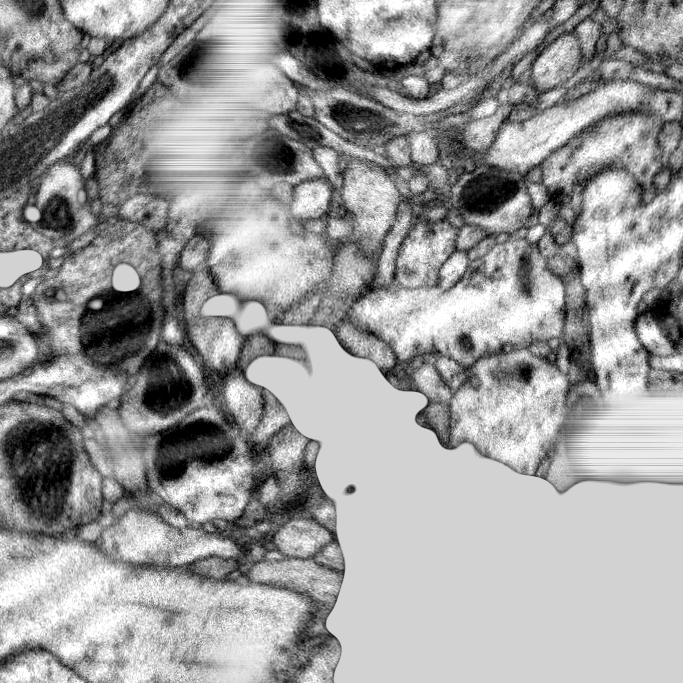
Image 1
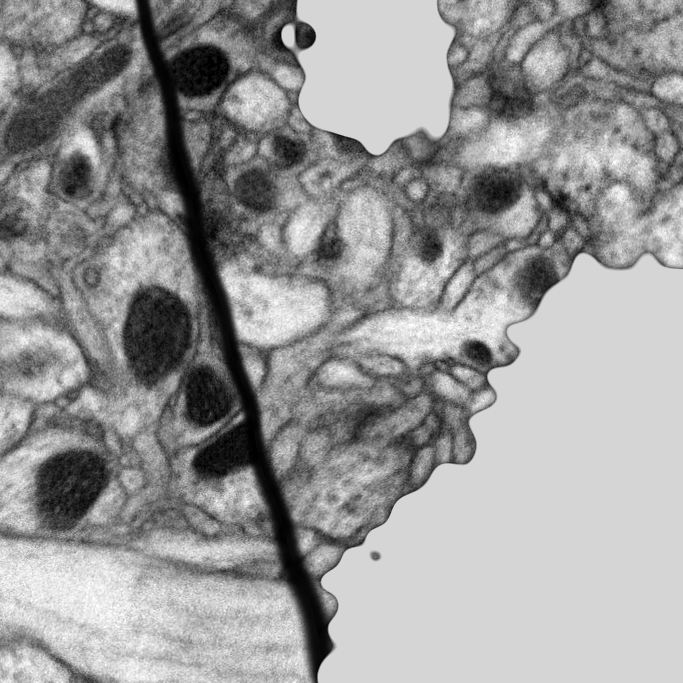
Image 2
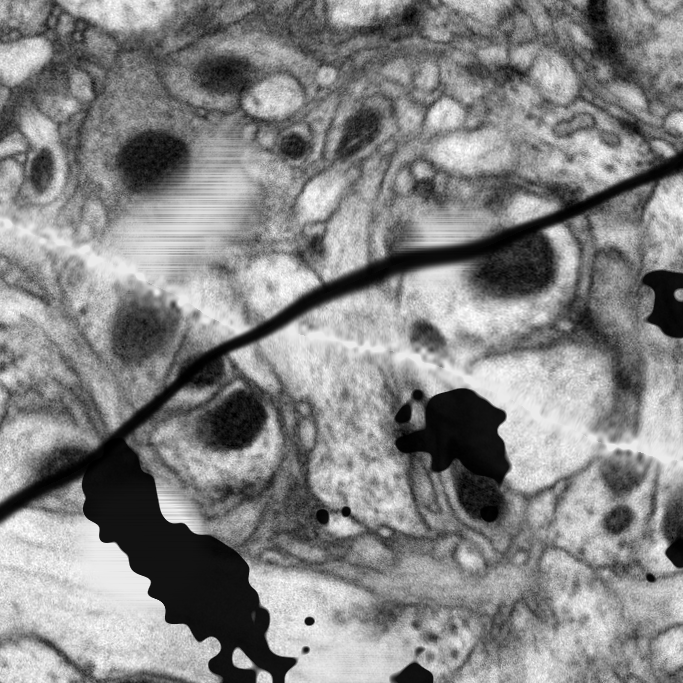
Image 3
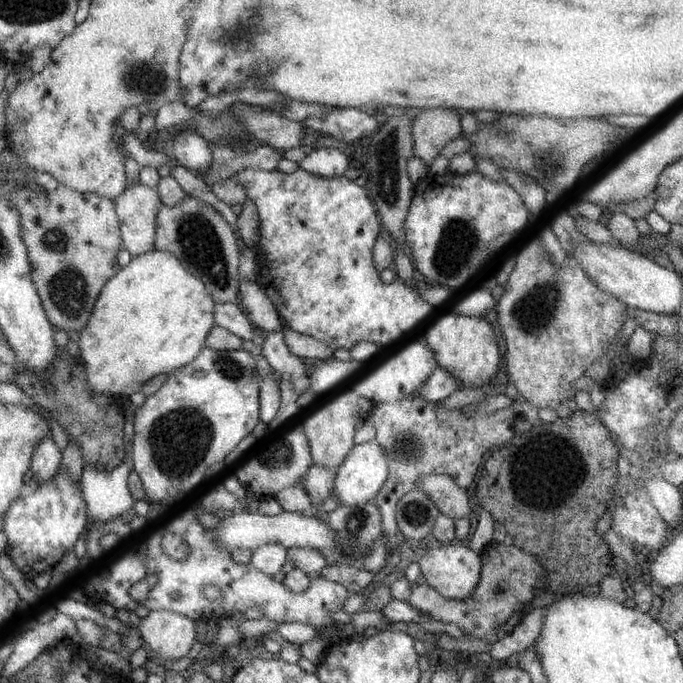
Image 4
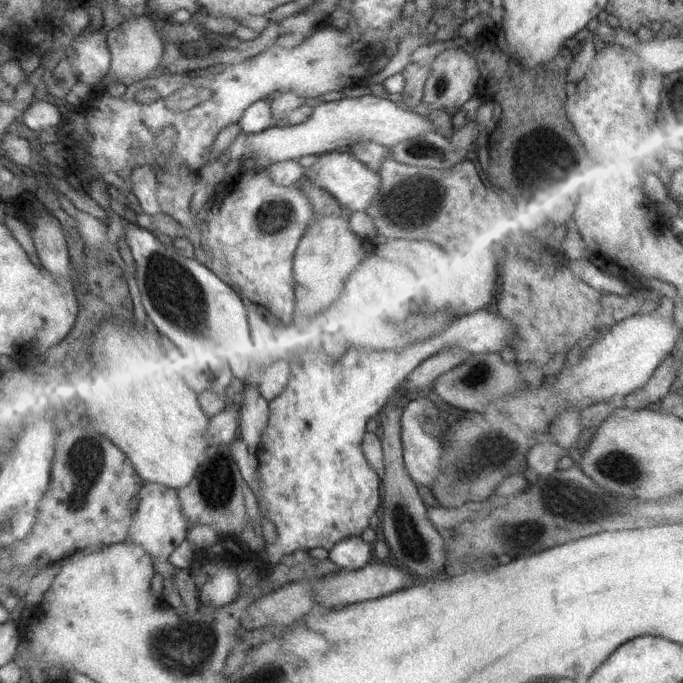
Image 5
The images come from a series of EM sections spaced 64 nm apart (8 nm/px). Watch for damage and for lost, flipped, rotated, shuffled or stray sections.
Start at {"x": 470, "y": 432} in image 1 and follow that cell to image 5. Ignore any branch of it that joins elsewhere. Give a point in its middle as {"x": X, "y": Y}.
{"x": 153, "y": 415}

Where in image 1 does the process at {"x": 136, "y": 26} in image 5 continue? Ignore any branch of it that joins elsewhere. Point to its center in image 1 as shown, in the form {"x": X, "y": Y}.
{"x": 555, "y": 65}

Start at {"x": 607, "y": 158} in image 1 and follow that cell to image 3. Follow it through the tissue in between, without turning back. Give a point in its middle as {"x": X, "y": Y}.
{"x": 595, "y": 175}

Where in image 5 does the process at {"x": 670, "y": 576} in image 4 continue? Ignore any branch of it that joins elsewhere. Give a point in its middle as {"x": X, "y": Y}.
{"x": 677, "y": 53}

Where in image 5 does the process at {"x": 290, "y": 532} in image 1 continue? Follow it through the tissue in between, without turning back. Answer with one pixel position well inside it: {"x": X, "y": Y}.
{"x": 352, "y": 554}

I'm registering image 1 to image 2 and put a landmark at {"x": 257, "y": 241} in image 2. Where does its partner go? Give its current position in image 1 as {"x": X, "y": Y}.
{"x": 272, "y": 194}

